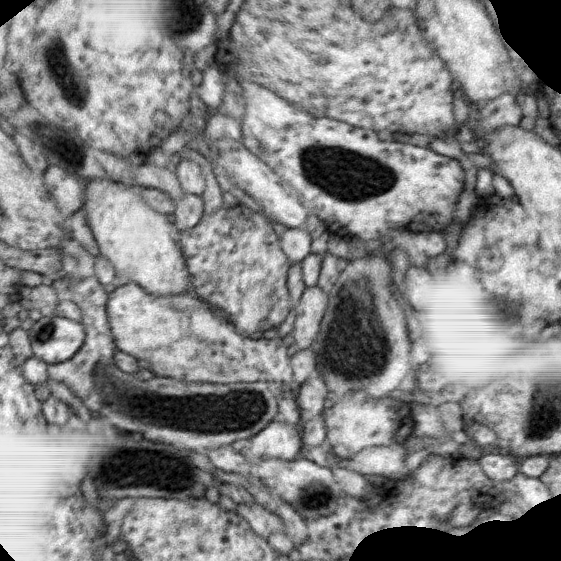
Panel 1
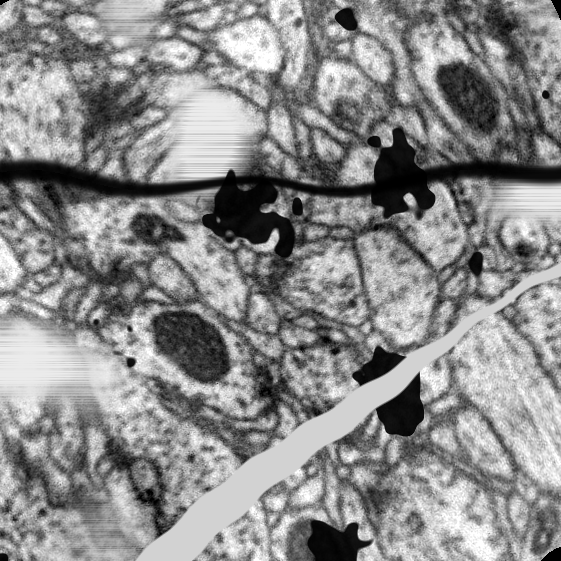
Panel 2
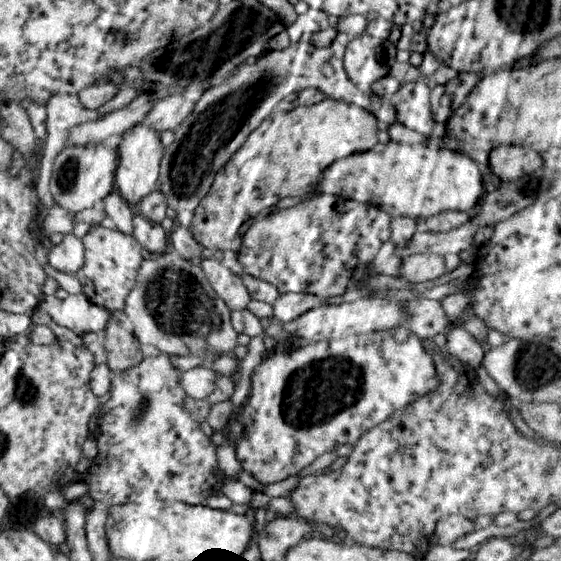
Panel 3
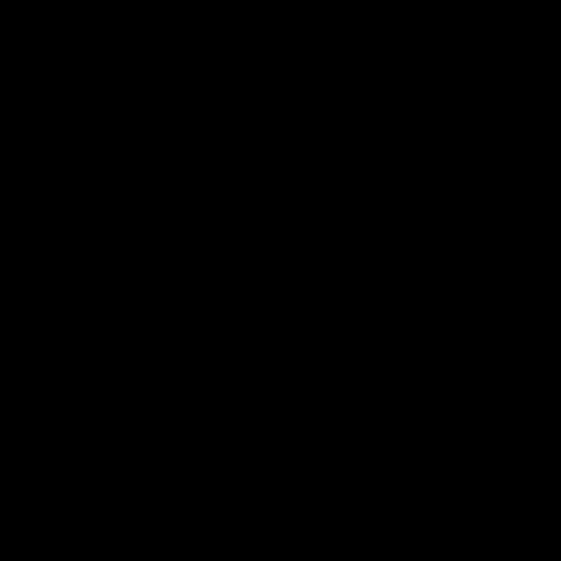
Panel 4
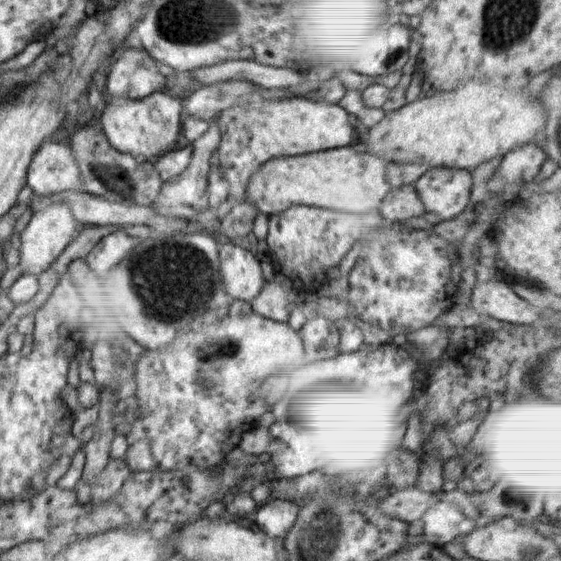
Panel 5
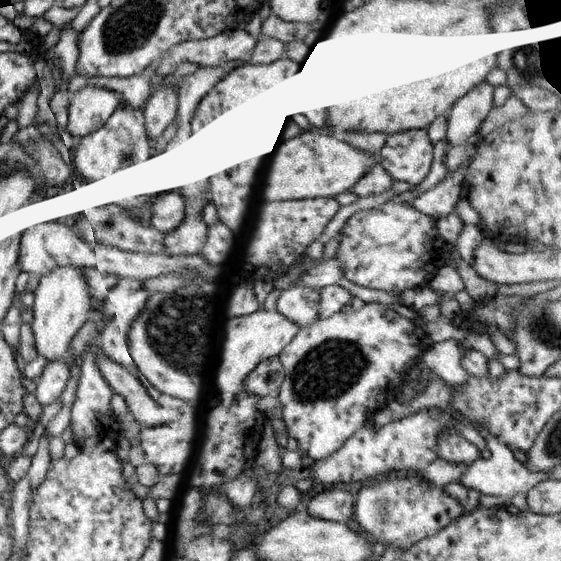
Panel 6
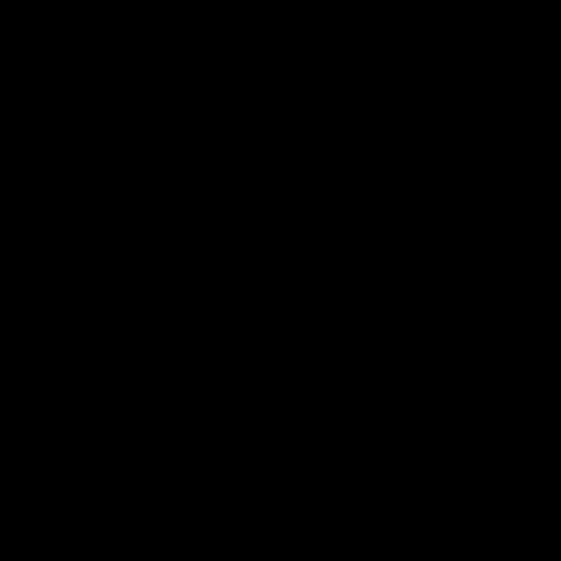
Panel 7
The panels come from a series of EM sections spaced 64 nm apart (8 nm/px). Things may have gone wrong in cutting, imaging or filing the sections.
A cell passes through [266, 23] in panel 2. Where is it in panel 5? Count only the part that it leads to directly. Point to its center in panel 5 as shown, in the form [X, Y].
[42, 242]

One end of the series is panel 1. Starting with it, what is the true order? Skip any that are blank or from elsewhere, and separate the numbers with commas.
1, 3, 2, 6, 5

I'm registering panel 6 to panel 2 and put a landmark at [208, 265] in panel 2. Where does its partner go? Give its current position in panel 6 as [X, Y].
[244, 343]

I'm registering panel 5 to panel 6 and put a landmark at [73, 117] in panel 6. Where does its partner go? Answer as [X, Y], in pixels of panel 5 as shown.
[111, 84]

